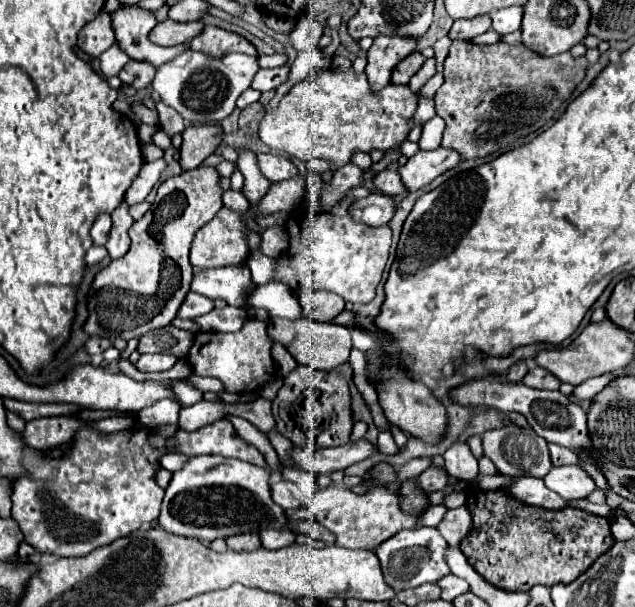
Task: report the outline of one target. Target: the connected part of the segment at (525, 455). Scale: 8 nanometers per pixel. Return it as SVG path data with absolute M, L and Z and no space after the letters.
M504 426L498 430L490 430L482 436L482 444L484 444L484 454L496 464L498 472L504 476L534 476L534 478L542 478L546 476L546 472L552 468L550 462L550 454L548 454L548 442L542 440L530 426L526 428L518 428L518 426Z

